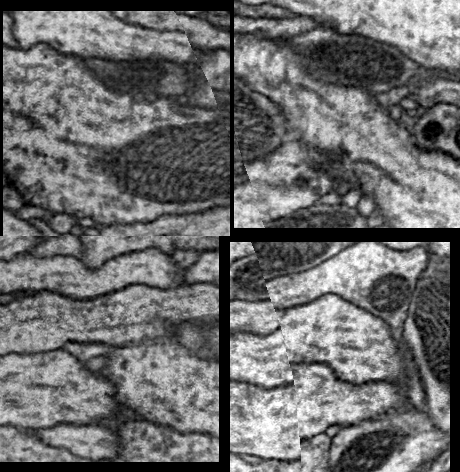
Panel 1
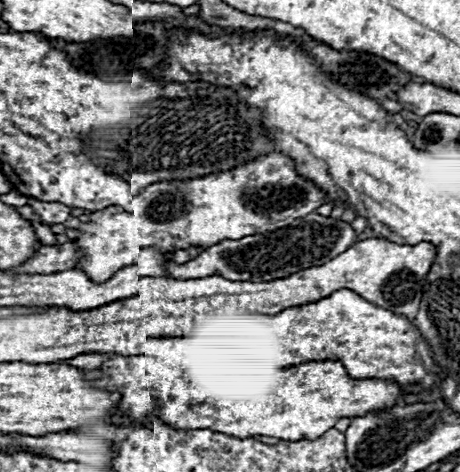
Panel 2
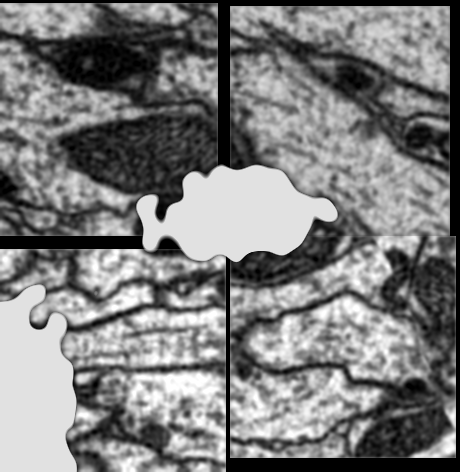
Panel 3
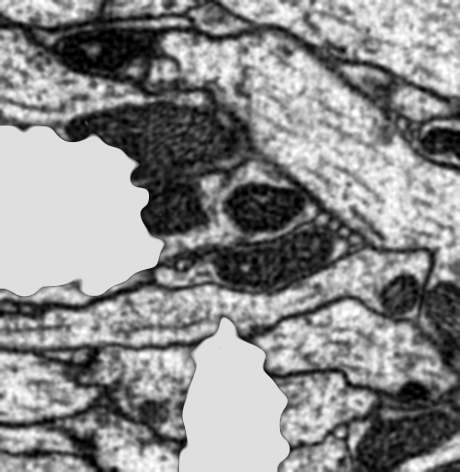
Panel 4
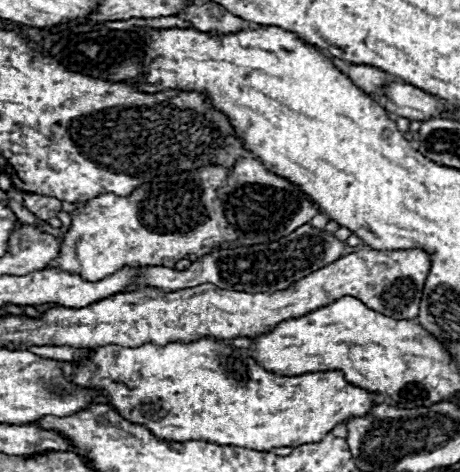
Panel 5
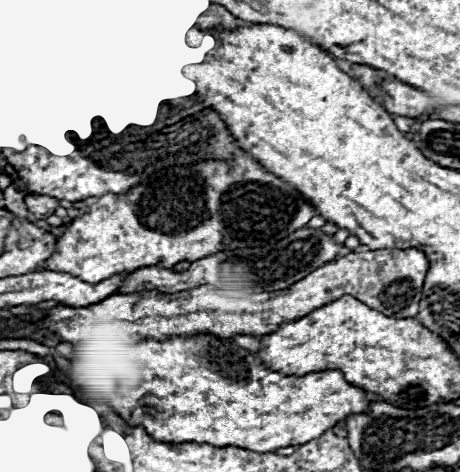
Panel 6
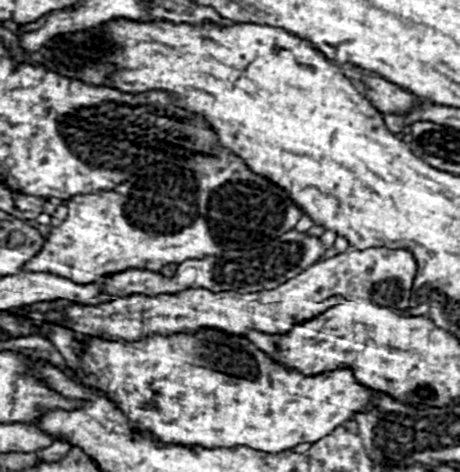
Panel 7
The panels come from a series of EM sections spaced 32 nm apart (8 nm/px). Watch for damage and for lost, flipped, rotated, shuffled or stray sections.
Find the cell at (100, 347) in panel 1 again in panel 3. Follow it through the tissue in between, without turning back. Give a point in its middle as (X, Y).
(86, 378)

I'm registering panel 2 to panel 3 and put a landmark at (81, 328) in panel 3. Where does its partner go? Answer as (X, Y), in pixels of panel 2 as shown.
(81, 313)

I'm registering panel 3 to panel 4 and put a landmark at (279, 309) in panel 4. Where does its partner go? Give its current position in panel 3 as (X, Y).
(280, 305)

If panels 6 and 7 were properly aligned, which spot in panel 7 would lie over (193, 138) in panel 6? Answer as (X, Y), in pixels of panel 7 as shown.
(183, 138)

